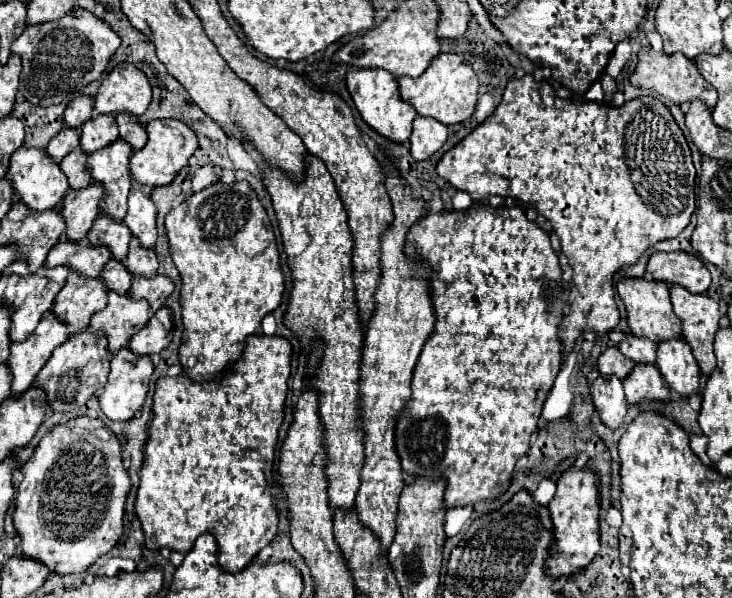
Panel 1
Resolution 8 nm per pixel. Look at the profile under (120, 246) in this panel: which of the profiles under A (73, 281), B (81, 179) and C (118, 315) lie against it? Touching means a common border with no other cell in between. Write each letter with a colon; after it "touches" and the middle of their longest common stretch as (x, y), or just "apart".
A: apart
B: apart
C: apart

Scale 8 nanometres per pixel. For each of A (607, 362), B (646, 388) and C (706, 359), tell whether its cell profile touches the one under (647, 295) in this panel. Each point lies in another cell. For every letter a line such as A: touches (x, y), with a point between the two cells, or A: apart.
A: apart
B: apart
C: touches (674, 311)

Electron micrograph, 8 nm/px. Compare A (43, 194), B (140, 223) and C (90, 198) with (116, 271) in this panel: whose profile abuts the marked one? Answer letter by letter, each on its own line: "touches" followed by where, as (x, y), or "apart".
A: apart
B: apart
C: apart

